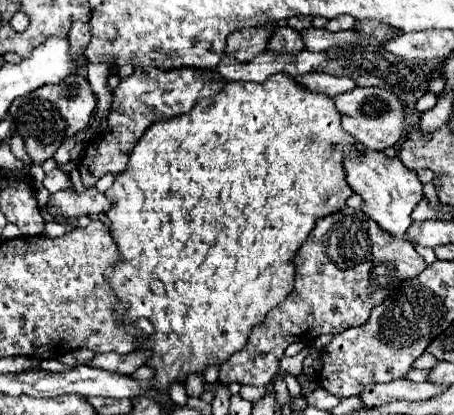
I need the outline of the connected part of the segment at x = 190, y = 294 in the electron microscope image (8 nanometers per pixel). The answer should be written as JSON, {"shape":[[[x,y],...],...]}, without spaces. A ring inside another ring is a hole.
{"shape":[[[274,74],[264,84],[258,82],[226,82],[224,90],[212,98],[202,98],[194,110],[180,118],[170,118],[156,122],[154,126],[144,132],[140,142],[134,146],[130,154],[130,168],[116,176],[114,184],[106,190],[108,200],[112,202],[110,210],[106,212],[110,220],[110,236],[114,244],[118,246],[120,258],[116,260],[114,270],[108,270],[108,284],[116,294],[118,304],[114,306],[114,314],[118,316],[118,322],[124,324],[130,336],[136,338],[142,350],[150,350],[152,356],[148,358],[146,366],[154,370],[154,378],[150,380],[150,386],[158,392],[168,394],[170,384],[186,382],[186,374],[202,374],[208,366],[220,366],[226,362],[234,352],[242,350],[248,342],[248,334],[252,326],[264,322],[266,314],[278,306],[280,300],[284,300],[292,292],[292,282],[296,278],[296,264],[294,258],[308,238],[310,230],[314,228],[314,222],[322,216],[328,216],[340,208],[346,206],[346,200],[352,196],[352,188],[346,182],[346,172],[342,168],[342,152],[334,150],[334,144],[346,144],[346,146],[358,146],[354,138],[342,130],[340,126],[340,112],[336,110],[332,98],[324,94],[312,94],[306,92],[302,86],[294,82],[288,74]],[[154,280],[160,280],[164,284],[164,296],[158,296],[150,290],[150,284]],[[146,318],[152,322],[154,332],[144,334],[142,330],[136,330],[130,322]]]}

